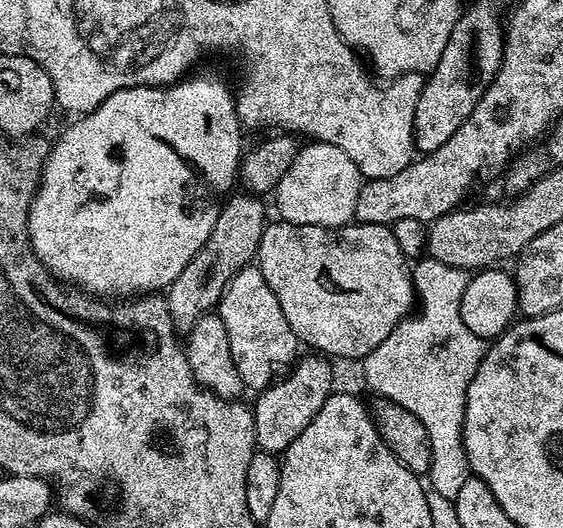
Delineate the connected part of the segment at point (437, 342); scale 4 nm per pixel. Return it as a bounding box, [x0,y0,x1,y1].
[360,257,487,501]

